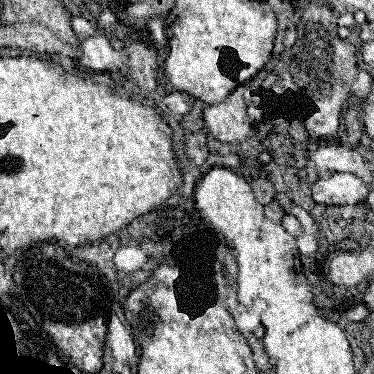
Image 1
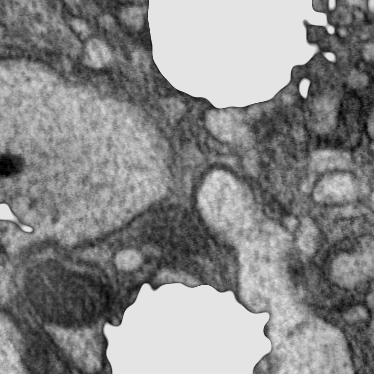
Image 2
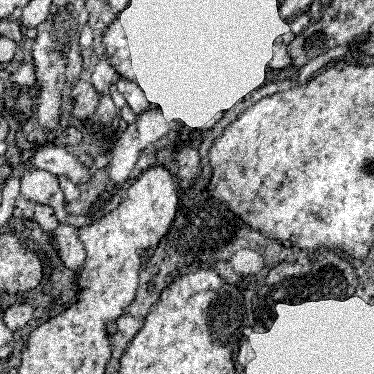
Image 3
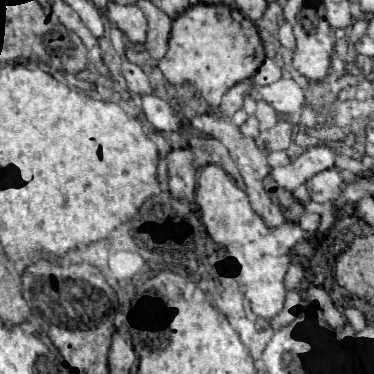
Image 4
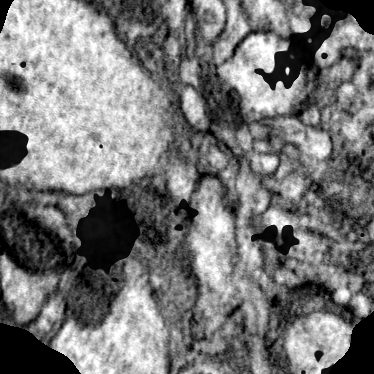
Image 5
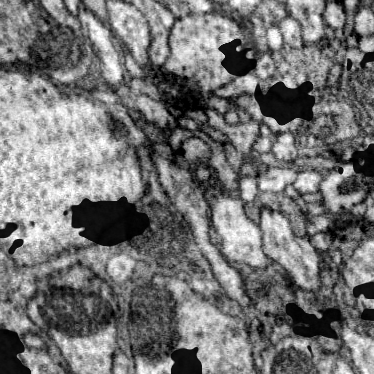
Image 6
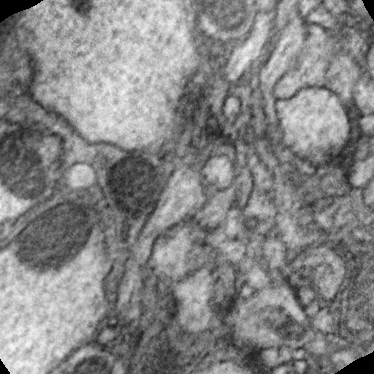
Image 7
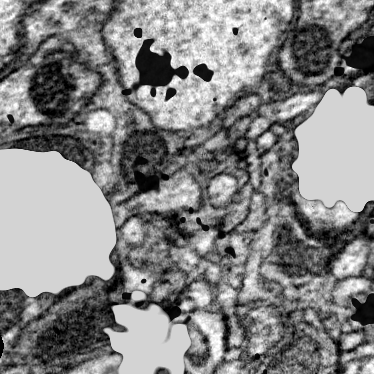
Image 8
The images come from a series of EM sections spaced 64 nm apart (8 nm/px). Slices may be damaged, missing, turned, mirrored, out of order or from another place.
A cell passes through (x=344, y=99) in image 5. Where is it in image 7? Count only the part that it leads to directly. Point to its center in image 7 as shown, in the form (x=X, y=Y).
(x=373, y=193)

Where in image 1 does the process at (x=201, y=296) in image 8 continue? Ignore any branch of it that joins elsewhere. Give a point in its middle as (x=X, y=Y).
(x=341, y=189)

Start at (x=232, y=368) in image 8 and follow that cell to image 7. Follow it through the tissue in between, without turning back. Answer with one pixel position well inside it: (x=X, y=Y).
(x=322, y=323)

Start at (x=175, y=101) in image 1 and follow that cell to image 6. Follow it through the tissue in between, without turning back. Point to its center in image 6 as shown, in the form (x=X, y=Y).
(x=154, y=111)

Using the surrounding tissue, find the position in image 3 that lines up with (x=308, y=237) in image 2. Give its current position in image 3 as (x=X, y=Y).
(x=65, y=237)

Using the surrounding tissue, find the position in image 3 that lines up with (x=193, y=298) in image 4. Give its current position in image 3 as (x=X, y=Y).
(x=180, y=298)

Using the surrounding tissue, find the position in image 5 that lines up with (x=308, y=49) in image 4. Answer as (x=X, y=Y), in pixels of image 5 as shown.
(x=357, y=118)

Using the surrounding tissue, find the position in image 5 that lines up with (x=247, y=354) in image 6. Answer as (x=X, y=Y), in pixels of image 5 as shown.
(x=166, y=363)

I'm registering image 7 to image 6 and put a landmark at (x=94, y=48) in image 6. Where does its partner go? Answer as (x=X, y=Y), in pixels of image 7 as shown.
(x=250, y=32)

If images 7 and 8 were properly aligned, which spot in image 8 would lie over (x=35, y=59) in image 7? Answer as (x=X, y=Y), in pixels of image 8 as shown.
(x=123, y=0)

